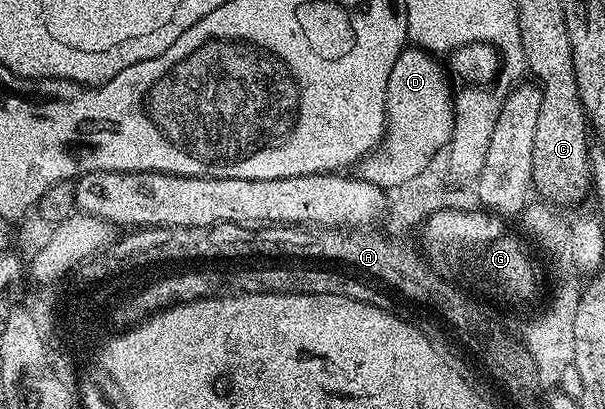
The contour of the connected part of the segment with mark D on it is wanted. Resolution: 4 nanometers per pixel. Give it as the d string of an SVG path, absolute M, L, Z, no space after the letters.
M412 45L394 61L390 81L386 81L384 137L376 150L360 160L359 178L390 189L392 184L420 171L450 139L455 128L455 100L450 91L448 95L446 77L436 59L435 54Z

